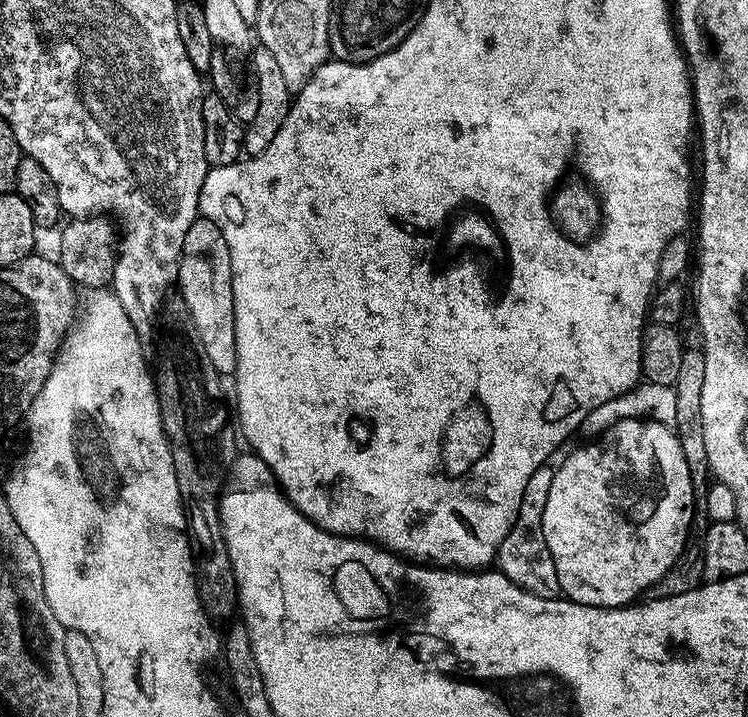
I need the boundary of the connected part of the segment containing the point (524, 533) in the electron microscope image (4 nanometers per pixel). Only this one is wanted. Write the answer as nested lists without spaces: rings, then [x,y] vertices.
[[[548,466],[530,474],[530,482],[526,482],[526,490],[522,490],[522,506],[518,506],[518,518],[510,534],[502,538],[494,564],[511,584],[516,584],[535,596],[554,600],[561,595],[560,583],[554,570],[552,555],[546,546],[546,538],[542,534],[542,514],[546,510],[546,498],[550,494],[552,474],[553,469]]]

